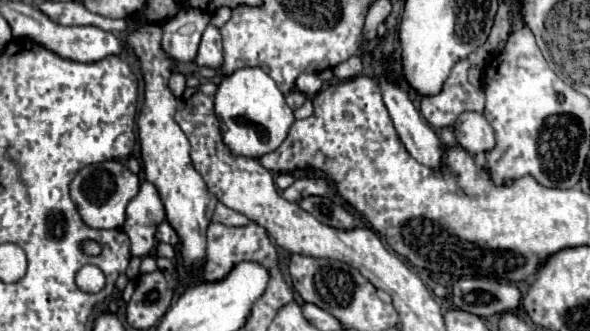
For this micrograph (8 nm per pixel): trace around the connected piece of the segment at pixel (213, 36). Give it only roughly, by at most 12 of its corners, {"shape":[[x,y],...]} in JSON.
{"shape":[[218,28],[204,30],[196,64],[222,66],[222,38]]}

